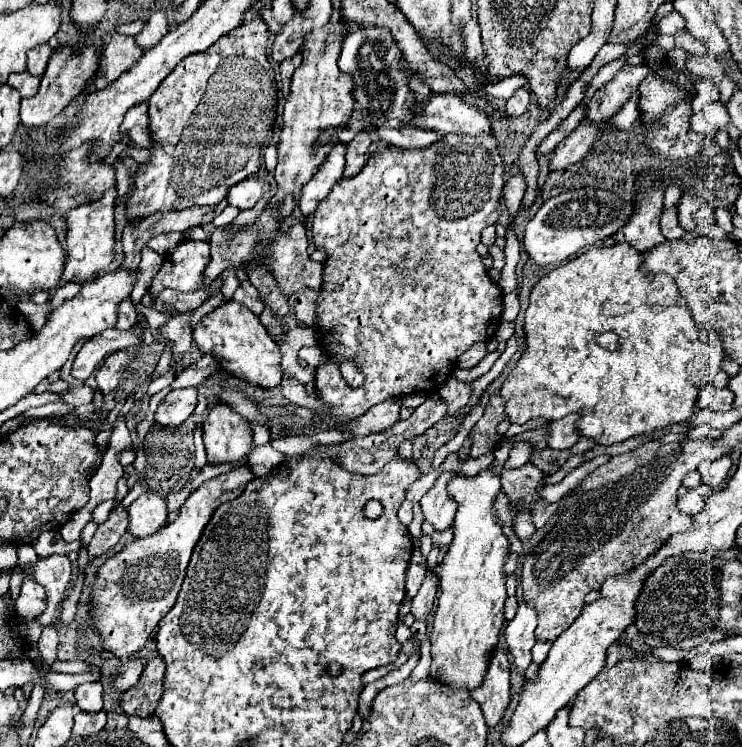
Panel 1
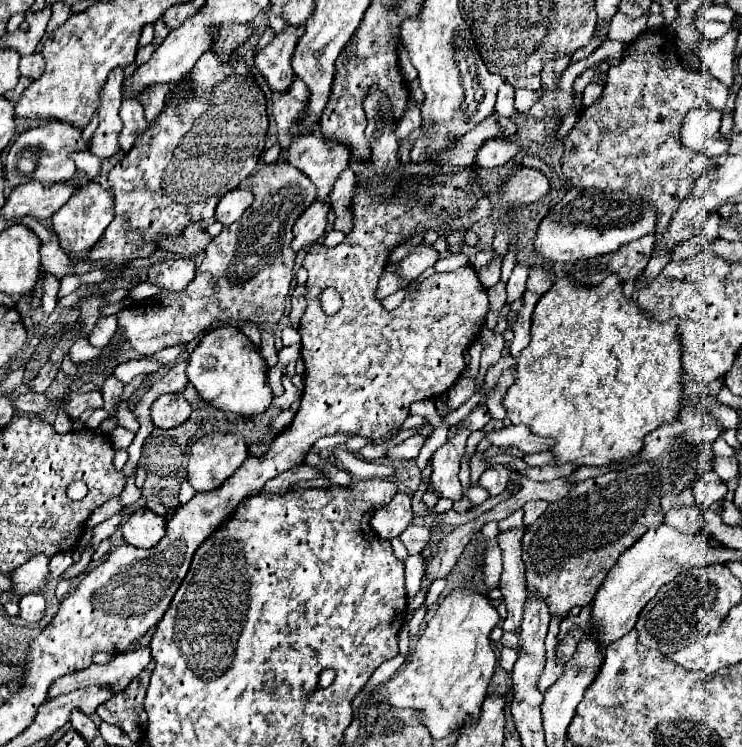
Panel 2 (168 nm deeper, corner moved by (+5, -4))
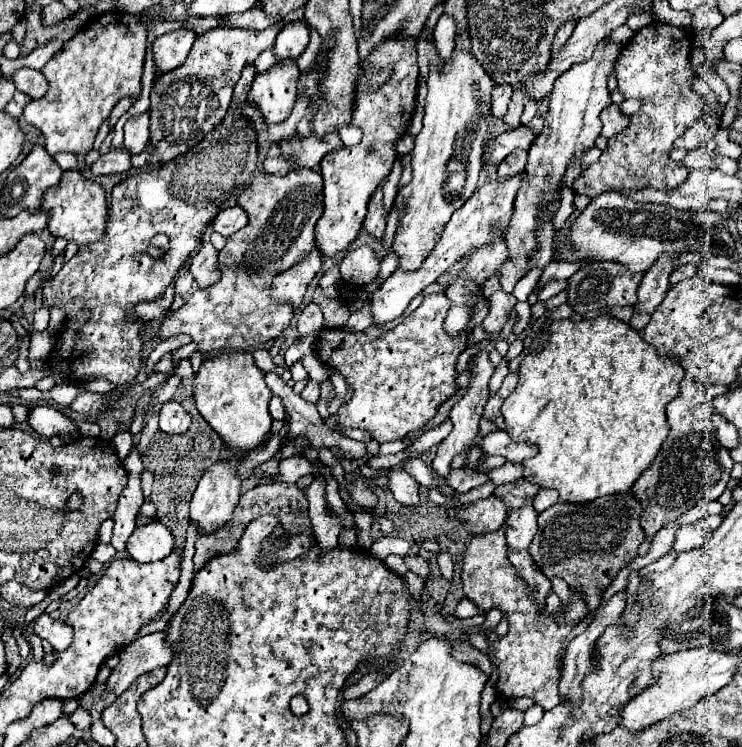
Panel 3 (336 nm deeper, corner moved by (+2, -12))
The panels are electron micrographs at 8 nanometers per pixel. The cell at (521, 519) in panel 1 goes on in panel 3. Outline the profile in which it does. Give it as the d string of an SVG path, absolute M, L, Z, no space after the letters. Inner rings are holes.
M505 524L503 528L489 534L473 536L469 542L469 548L465 552L463 560L463 590L469 600L473 600L479 608L491 610L501 608L503 612L509 612L509 632L505 638L499 638L497 642L491 642L489 648L493 656L497 658L497 666L501 670L497 688L499 696L503 700L507 698L519 698L519 696L531 696L537 704L543 706L543 710L551 710L559 704L559 678L561 678L561 648L567 634L575 628L575 624L581 620L581 616L587 616L585 602L571 594L571 606L565 612L561 608L553 620L549 620L549 614L543 612L537 614L537 606L531 600L525 582L517 576L515 568L507 557L507 542L505 542Z

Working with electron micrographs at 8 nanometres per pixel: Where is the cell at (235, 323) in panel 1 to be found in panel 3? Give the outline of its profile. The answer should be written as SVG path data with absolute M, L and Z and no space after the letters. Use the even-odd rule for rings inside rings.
M221 352L219 356L203 360L193 386L197 410L233 454L247 454L267 438L273 422L269 414L269 400L273 394L263 380L263 370L257 368L249 352Z

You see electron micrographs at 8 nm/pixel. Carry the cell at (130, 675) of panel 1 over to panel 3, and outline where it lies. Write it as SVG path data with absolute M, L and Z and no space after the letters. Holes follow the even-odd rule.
M81 706L69 716L69 720L75 724L77 730L89 730L91 728L91 714L89 714L89 710L85 710Z

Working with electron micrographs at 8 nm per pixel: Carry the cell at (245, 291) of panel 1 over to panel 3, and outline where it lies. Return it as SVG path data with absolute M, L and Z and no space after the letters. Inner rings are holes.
M266 349L255 350L253 352L253 358L255 360L255 364L257 364L257 366L261 368L261 370L263 370L265 373L272 371L277 372L277 374L281 376L283 370L285 370L285 368L279 367L273 363L269 351Z

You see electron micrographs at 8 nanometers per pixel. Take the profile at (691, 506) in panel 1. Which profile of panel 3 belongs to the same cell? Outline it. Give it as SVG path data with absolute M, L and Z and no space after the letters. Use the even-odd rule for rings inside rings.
M705 520L693 522L693 524L685 524L677 530L675 534L675 552L683 552L683 550L693 550L693 548L701 548L703 544L707 544L707 536L711 534L711 528Z

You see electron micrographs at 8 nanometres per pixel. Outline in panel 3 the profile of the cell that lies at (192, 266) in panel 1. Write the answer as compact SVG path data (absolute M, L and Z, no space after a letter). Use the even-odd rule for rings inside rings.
M189 272L181 274L181 276L175 280L175 294L185 296L185 294L191 290L191 284L193 284L193 276L191 276Z

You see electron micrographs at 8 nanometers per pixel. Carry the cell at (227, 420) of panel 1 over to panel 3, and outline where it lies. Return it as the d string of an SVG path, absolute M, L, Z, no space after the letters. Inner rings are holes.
M217 460L199 480L197 490L191 498L191 520L201 526L201 532L211 532L221 528L227 520L231 520L231 512L237 506L241 496L241 478L237 474L237 466L231 460Z

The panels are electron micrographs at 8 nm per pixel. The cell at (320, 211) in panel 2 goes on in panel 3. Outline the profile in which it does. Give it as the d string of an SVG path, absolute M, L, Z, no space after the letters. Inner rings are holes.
M313 246L313 250L307 252L307 256L299 264L295 264L295 268L289 268L281 276L275 276L271 296L279 302L293 304L293 308L299 308L303 302L307 284L321 270L321 262L323 262L323 256L319 248Z

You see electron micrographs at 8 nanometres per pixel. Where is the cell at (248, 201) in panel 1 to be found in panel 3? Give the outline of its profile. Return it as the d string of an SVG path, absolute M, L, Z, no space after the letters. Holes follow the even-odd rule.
M229 206L229 208L219 210L219 214L215 216L215 220L213 220L213 230L227 238L227 236L231 236L233 232L241 230L241 228L247 224L247 220L249 220L249 216L247 216L247 212L243 212L243 208L239 208L239 206Z

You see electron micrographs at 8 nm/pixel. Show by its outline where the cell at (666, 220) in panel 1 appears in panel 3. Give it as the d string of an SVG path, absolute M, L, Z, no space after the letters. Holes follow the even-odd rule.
M651 22L635 32L617 60L617 84L623 98L641 100L641 108L631 116L629 126L609 138L601 158L587 166L573 182L573 190L583 196L597 196L607 190L673 190L687 178L689 170L669 158L673 142L705 114L707 102L693 92L693 68L689 64L691 34L665 22Z

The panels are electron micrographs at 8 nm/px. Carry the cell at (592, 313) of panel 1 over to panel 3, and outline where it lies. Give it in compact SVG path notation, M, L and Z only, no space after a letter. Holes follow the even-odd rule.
M603 314L603 316L597 316L593 320L585 318L579 322L573 322L571 318L555 320L547 326L545 334L547 334L547 342L543 344L543 348L539 352L527 354L523 358L523 362L519 366L519 384L517 384L515 392L501 406L509 436L517 442L531 442L531 444L539 446L539 454L535 458L529 458L523 462L523 466L525 466L523 476L529 482L539 484L541 488L555 488L559 492L561 500L569 500L569 502L589 502L589 500L595 500L595 498L605 496L605 494L627 492L635 484L635 480L641 476L641 472L651 466L653 458L657 456L657 452L661 448L661 442L669 434L669 426L667 426L667 418L665 418L665 406L673 398L677 398L677 394L679 394L679 382L685 376L683 366L679 364L679 360L675 360L671 356L659 356L655 352L655 348L651 348L651 344L647 344L637 330L633 330L627 322L617 320L611 314Z

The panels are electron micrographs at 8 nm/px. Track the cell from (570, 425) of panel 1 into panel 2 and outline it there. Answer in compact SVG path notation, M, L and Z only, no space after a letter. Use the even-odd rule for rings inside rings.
M504 426L496 432L488 434L488 440L494 446L502 446L502 448L518 448L524 454L532 454L532 452L544 452L548 448L552 448L552 440L548 438L540 438L536 436L528 426Z

